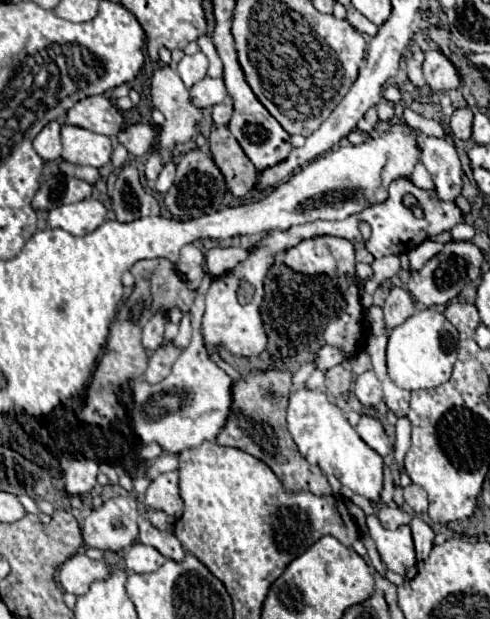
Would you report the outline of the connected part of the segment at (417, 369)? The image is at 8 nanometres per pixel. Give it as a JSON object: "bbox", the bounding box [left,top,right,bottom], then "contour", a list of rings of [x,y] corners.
{"bbox":[387,309,457,391],"contour":[[[421,309],[413,313],[403,325],[391,329],[387,343],[387,369],[389,377],[407,391],[429,389],[445,383],[451,377],[453,361],[457,357],[457,329],[445,319],[441,311]]]}

